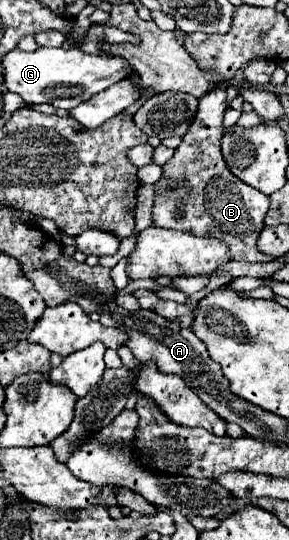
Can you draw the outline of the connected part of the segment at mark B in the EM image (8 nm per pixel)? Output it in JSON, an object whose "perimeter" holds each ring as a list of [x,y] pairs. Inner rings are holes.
{"perimeter":[[[218,83],[216,87],[212,87],[212,91],[208,91],[208,95],[200,99],[194,123],[184,135],[174,157],[162,167],[166,179],[184,177],[192,193],[188,199],[184,199],[182,207],[178,207],[176,201],[158,195],[154,199],[154,209],[152,209],[154,225],[192,231],[196,235],[216,235],[230,247],[234,261],[260,261],[260,263],[272,261],[256,249],[256,239],[264,229],[262,219],[268,211],[270,201],[262,191],[244,185],[236,175],[232,175],[220,153],[220,139],[224,135],[224,127],[222,127],[224,111],[226,111],[226,89],[224,85]]]}

